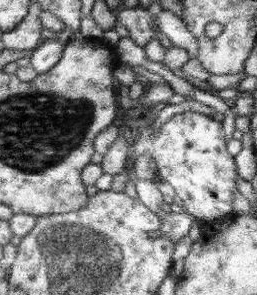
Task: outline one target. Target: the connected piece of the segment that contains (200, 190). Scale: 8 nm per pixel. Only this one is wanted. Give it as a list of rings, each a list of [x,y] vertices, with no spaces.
[[[188,111],[186,113],[182,113],[181,115],[174,115],[174,117],[172,117],[172,119],[170,119],[170,121],[168,121],[167,123],[164,123],[164,125],[162,125],[158,131],[158,133],[154,134],[153,130],[151,129],[151,125],[149,122],[148,127],[141,133],[139,132],[135,132],[134,137],[130,140],[130,145],[132,147],[133,153],[130,157],[128,157],[128,159],[133,162],[133,168],[134,168],[134,163],[137,160],[138,157],[142,157],[143,155],[149,155],[149,157],[152,157],[152,159],[154,159],[154,161],[156,162],[156,167],[158,169],[157,171],[157,175],[160,176],[160,178],[162,178],[164,181],[166,181],[166,183],[170,183],[170,185],[172,185],[172,187],[174,188],[175,191],[175,195],[178,195],[178,197],[180,197],[180,199],[182,199],[182,209],[187,211],[188,213],[191,213],[194,218],[199,219],[200,222],[202,222],[203,224],[207,224],[207,223],[212,223],[213,221],[222,221],[225,217],[229,217],[232,212],[232,200],[234,199],[234,193],[237,192],[237,169],[236,169],[236,165],[235,165],[235,161],[234,161],[234,157],[232,157],[232,155],[230,155],[230,153],[228,153],[227,151],[227,141],[225,140],[225,136],[224,136],[224,131],[223,131],[223,126],[222,126],[222,122],[218,122],[218,121],[214,121],[213,118],[210,118],[206,115],[202,115],[202,113],[196,113],[196,111]]]

